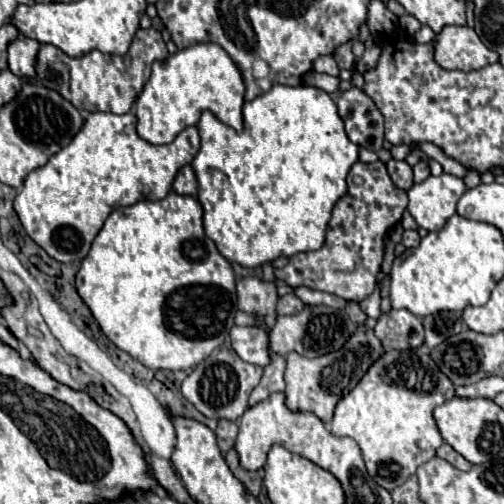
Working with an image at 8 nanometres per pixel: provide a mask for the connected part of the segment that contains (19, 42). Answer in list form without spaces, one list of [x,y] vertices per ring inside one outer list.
[[[20,35],[14,43],[8,47],[8,65],[10,71],[22,79],[32,79],[36,77],[36,55],[38,55],[40,43],[34,39],[28,39]]]

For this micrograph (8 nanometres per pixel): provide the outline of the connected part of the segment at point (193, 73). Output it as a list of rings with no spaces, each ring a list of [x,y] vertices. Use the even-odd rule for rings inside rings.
[[[198,43],[194,47],[176,51],[168,59],[156,61],[152,65],[152,75],[146,81],[142,93],[134,101],[134,115],[138,119],[136,129],[138,129],[138,135],[146,139],[148,143],[154,143],[154,145],[172,143],[180,131],[198,123],[202,111],[212,111],[222,123],[230,125],[236,131],[242,131],[242,123],[244,123],[242,105],[244,105],[244,81],[238,67],[234,67],[234,61],[216,43]]]

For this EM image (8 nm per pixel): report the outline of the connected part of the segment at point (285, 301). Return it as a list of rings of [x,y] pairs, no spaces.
[[[288,293],[288,295],[282,295],[278,299],[278,305],[276,305],[276,313],[278,315],[292,315],[292,313],[298,313],[302,311],[304,303],[294,295],[294,293]]]

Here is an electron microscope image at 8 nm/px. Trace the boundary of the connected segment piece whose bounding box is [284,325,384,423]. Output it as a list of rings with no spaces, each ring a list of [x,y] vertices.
[[[358,325],[358,329],[352,333],[352,337],[342,345],[342,349],[308,359],[298,353],[290,353],[288,365],[286,365],[286,405],[292,411],[310,411],[324,423],[332,419],[336,403],[348,395],[358,381],[364,377],[364,373],[382,357],[384,347],[380,339],[374,335],[372,329]]]

